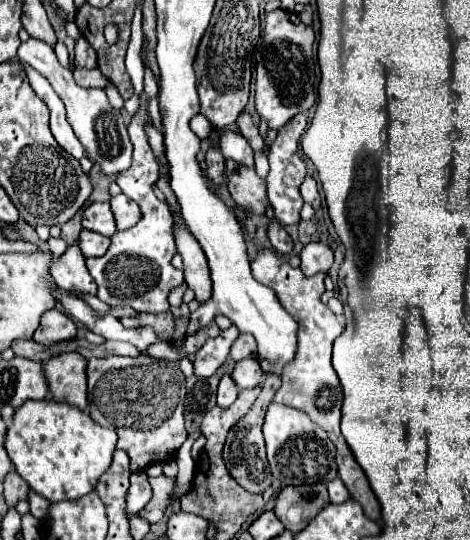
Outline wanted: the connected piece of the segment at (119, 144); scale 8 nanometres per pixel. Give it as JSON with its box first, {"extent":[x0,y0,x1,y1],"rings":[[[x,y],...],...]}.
{"extent":[17,37,133,175],"rings":[[[31,37],[25,43],[21,43],[17,57],[23,63],[35,67],[41,75],[45,75],[47,81],[53,85],[53,89],[59,93],[59,97],[63,99],[63,103],[67,107],[67,119],[69,119],[77,139],[83,143],[85,153],[93,161],[97,161],[101,165],[103,173],[105,175],[117,175],[117,173],[129,169],[131,155],[133,155],[133,145],[129,141],[123,117],[121,117],[121,113],[117,109],[111,107],[111,103],[109,103],[107,95],[105,95],[105,89],[83,89],[83,87],[77,87],[77,83],[71,77],[71,71],[67,67],[59,65],[53,47],[45,45],[45,41],[37,41],[35,37]]]}

